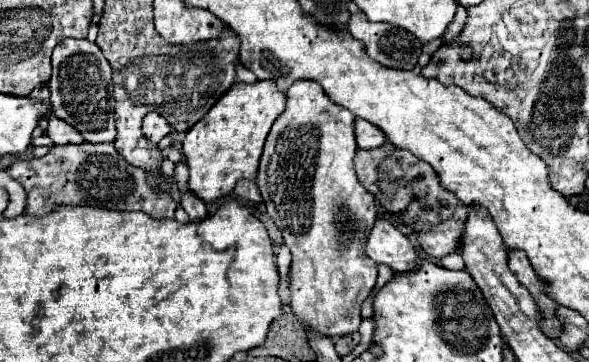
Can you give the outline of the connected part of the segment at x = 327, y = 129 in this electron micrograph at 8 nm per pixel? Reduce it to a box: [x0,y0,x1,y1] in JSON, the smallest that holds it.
[258,81,378,337]

